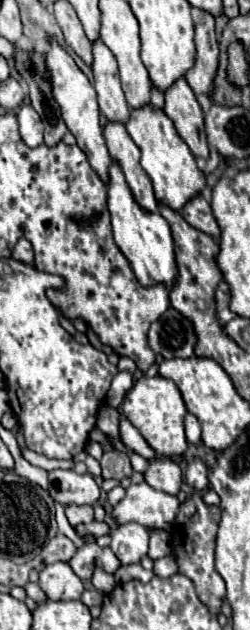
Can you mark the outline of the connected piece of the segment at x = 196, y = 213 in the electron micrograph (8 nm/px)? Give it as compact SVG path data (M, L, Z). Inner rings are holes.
M202 195L192 197L184 207L182 207L182 217L196 229L204 231L206 235L212 235L218 239L218 223L214 221L214 215L210 213L210 205Z

